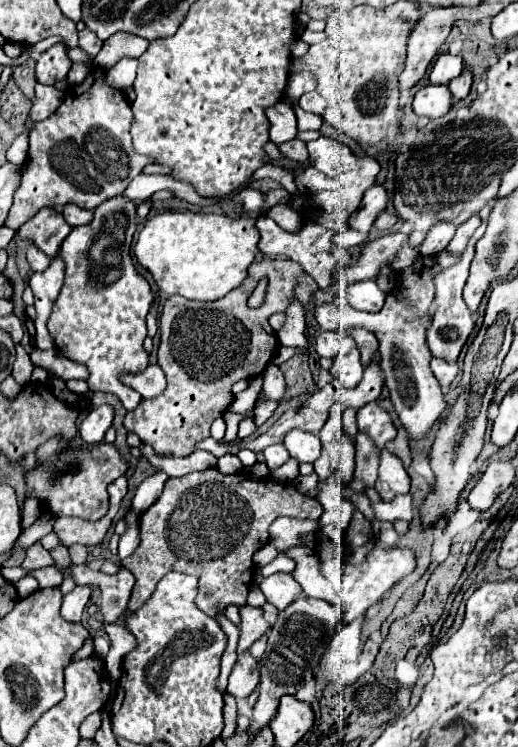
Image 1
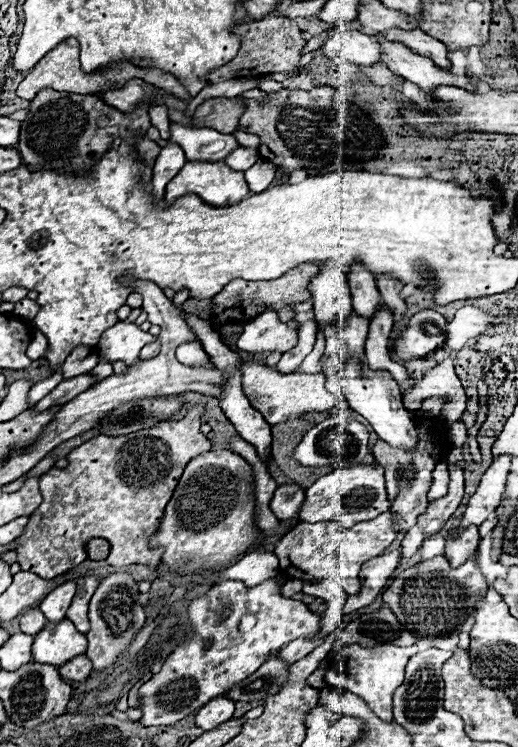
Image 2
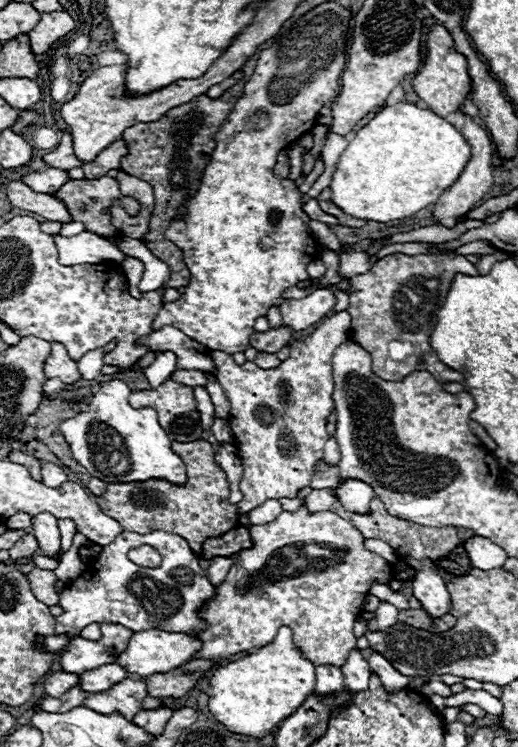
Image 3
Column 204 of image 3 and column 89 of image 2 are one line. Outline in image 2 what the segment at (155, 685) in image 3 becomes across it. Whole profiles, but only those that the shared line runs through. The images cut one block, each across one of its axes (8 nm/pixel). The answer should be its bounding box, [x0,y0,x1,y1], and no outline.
[58,654,92,682]

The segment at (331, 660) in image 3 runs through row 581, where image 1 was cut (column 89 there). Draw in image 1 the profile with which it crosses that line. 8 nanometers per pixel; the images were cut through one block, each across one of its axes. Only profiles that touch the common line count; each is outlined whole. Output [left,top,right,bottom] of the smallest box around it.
[48,196,152,410]

